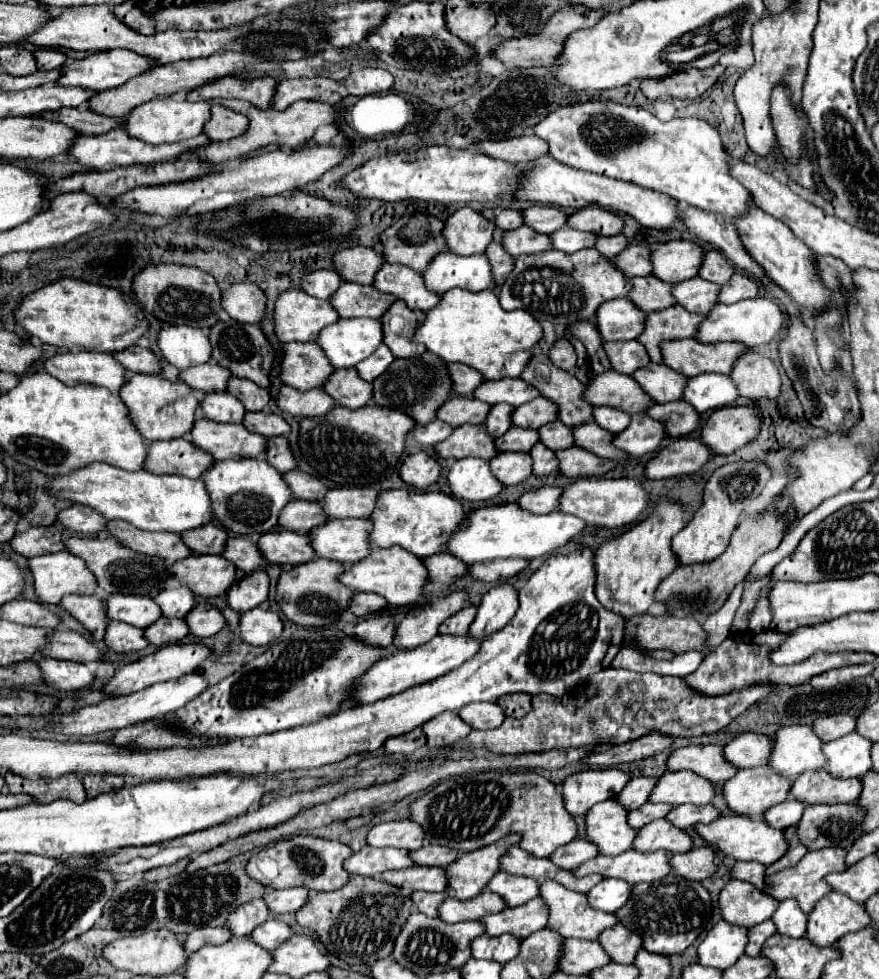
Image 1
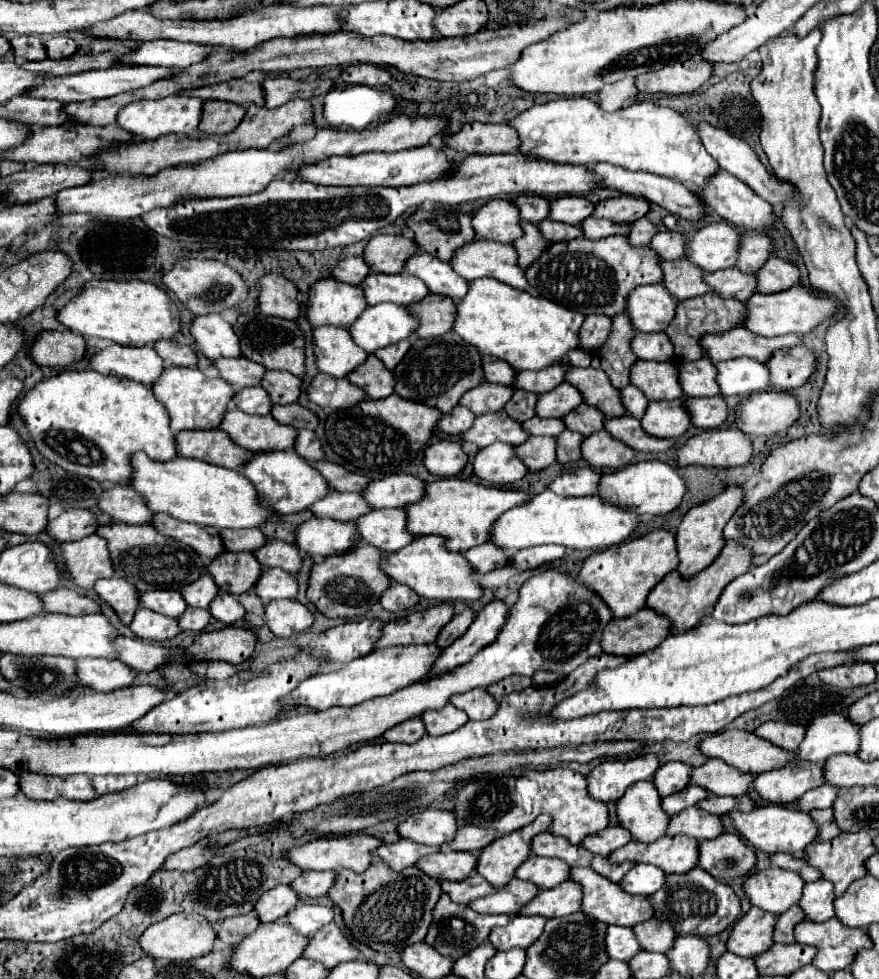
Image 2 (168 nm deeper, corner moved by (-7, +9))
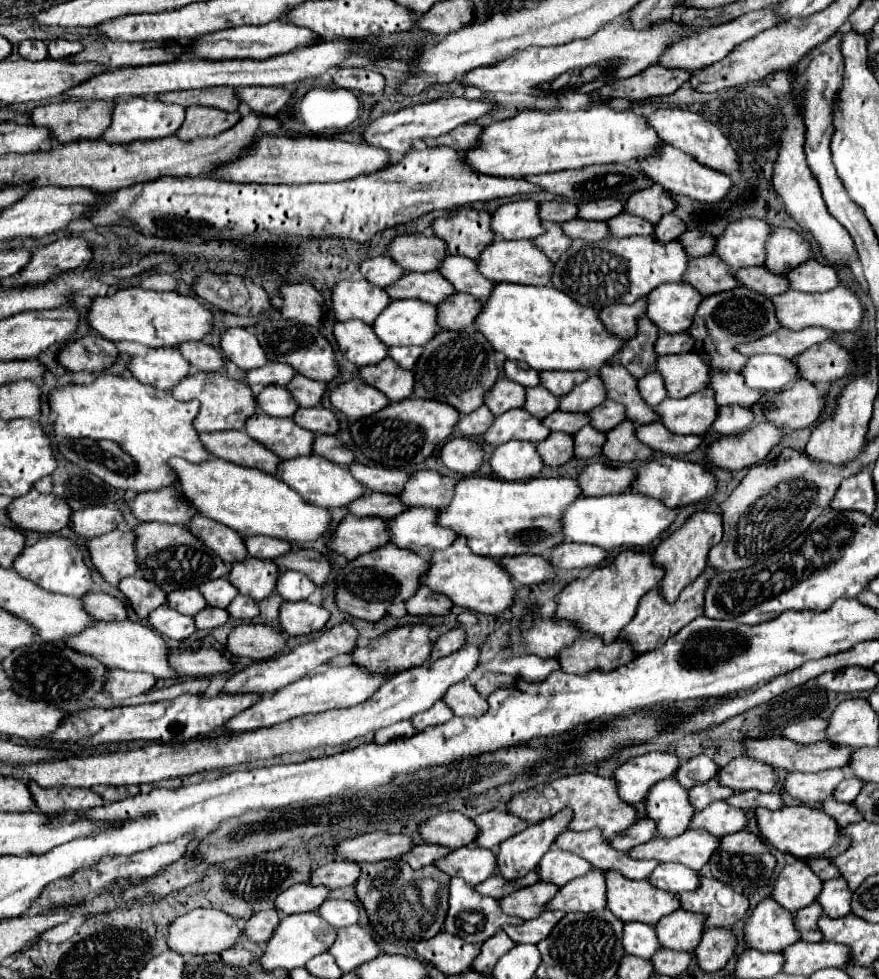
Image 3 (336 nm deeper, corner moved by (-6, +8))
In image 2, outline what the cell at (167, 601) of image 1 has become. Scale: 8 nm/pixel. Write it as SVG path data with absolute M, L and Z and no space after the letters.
M205 571L201 576L201 580L195 580L193 584L185 586L185 590L181 590L181 592L183 592L189 606L193 606L193 608L209 608L211 600L219 592L219 586L215 584L213 576L208 571Z

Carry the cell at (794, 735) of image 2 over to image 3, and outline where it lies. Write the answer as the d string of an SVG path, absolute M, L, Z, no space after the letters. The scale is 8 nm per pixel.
M812 717L812 719L798 721L798 723L790 725L790 727L786 727L782 737L792 739L796 743L818 743L818 741L824 741L824 737L826 737L826 719Z

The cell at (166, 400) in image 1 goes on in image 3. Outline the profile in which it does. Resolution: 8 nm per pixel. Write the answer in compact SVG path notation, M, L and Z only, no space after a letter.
M192 371L188 373L188 377L184 377L184 381L180 381L180 385L176 385L176 389L170 389L170 393L178 401L190 401L190 399L200 401L198 417L192 423L198 433L244 429L244 421L256 411L254 393L250 391L250 387L244 385L244 381L228 379L220 371Z

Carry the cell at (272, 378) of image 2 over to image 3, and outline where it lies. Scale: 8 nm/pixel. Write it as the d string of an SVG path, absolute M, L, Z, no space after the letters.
M298 375L298 377L292 377L292 381L286 385L286 389L292 393L294 401L300 407L316 407L322 399L322 393L326 391L326 383L312 381L304 375Z

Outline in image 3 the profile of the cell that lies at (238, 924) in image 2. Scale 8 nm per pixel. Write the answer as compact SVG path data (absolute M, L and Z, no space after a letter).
M270 909L270 911L260 911L256 915L252 915L250 919L246 919L246 925L242 929L244 939L248 941L256 941L256 943L266 943L274 931L274 927L278 925L280 915Z

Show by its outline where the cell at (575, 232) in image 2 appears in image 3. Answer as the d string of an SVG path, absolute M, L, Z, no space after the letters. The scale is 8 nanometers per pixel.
M572 219L562 225L564 235L570 239L584 239L584 241L602 241L608 237L608 225L604 221L582 221Z

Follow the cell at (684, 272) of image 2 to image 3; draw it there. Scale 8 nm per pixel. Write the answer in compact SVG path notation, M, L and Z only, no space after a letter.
M706 255L696 257L688 263L688 273L684 273L684 281L696 287L700 295L708 297L738 287L738 281L732 275L734 269L724 265L716 255Z

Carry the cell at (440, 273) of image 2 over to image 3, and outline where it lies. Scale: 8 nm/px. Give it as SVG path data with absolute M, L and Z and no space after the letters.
M444 257L444 261L438 267L440 275L444 275L456 291L460 293L470 293L478 299L486 299L494 287L492 281L484 279L478 271L476 271L476 261L474 259L466 259L466 257Z

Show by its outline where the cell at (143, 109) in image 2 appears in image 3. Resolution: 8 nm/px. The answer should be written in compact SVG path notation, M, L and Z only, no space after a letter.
M128 99L128 101L118 101L118 105L114 107L112 113L112 125L106 129L106 133L102 135L104 141L108 143L132 143L132 141L146 141L146 139L160 139L160 137L168 137L174 135L180 125L184 123L184 107L180 105L170 105L170 103L160 103L154 99Z

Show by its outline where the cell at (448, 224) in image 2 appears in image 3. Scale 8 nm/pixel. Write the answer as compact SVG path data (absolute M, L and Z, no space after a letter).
M462 207L446 217L432 221L436 237L448 245L448 255L462 255L478 259L480 251L494 239L490 231L490 215L472 207Z

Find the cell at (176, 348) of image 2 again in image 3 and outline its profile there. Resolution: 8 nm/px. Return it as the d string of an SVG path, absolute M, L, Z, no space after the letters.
M202 341L176 345L176 349L192 365L194 371L220 371L222 369L220 351L216 351L214 347L202 343Z

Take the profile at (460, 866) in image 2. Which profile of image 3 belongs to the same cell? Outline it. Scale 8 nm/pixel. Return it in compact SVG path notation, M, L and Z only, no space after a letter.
M460 847L448 853L448 857L442 857L440 861L434 861L434 865L450 873L450 877L460 877L468 885L478 885L486 881L496 871L496 855L482 847Z

